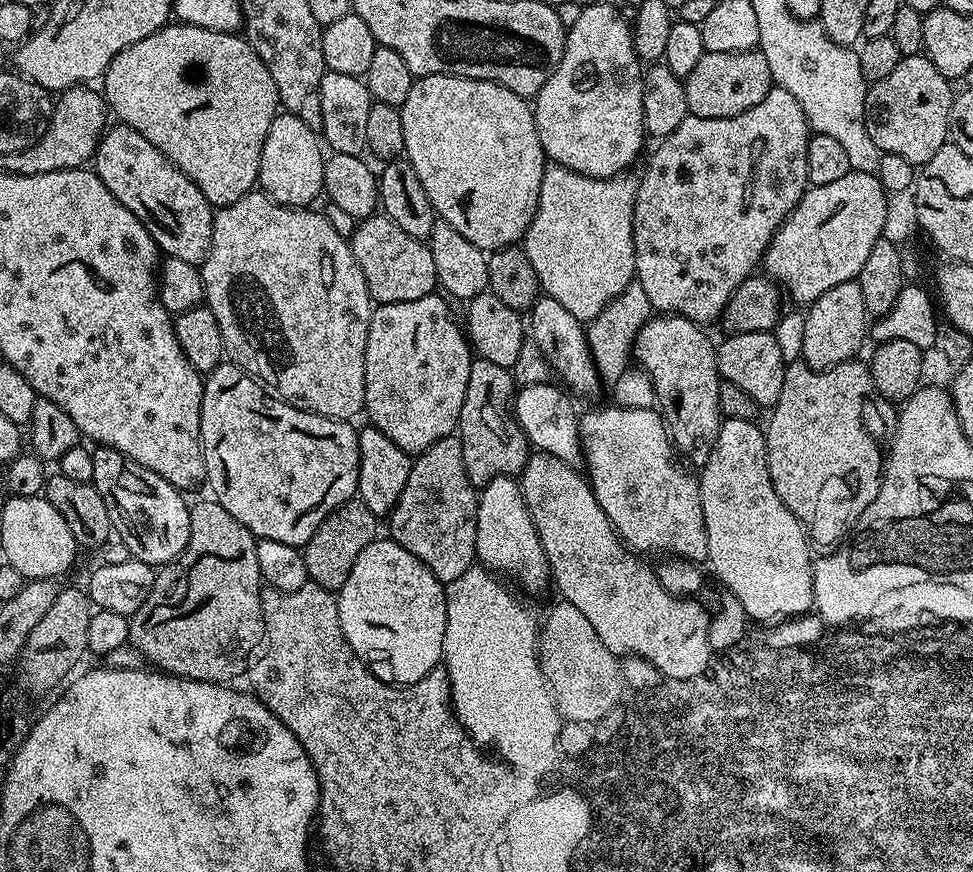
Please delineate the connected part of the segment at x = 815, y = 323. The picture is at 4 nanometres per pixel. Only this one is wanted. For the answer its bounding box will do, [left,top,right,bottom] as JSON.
[799,280,870,368]

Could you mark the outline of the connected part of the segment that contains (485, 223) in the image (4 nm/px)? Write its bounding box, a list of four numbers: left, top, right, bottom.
[399,76,546,250]

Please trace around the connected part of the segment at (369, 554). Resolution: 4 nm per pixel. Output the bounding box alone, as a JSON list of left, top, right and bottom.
[338,538,446,686]

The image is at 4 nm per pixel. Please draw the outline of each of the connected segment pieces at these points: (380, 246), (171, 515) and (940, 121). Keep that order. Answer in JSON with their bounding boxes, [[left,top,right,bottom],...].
[[350,216,437,305],[91,446,190,566],[864,55,953,166]]

